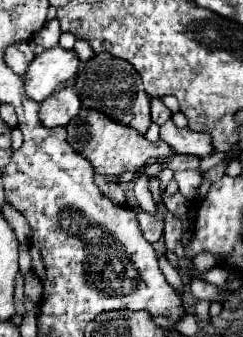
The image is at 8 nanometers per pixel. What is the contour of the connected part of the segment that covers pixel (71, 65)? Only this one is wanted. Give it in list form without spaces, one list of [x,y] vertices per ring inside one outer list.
[[[61,46],[41,52],[33,58],[29,70],[23,74],[25,94],[41,102],[47,98],[47,94],[59,90],[67,78],[73,78],[77,74],[79,60],[73,50],[63,50]]]

